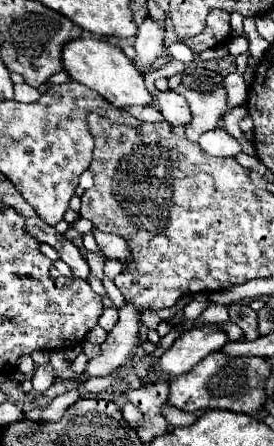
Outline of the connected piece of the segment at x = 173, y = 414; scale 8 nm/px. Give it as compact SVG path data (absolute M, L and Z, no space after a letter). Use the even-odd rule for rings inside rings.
M163 404L161 406L161 414L165 416L165 420L171 424L171 426L189 426L193 424L197 418L201 418L205 414L205 410L199 410L197 414L189 414L189 412L183 412L179 408L173 408L171 404Z

